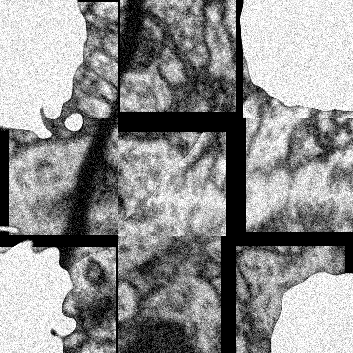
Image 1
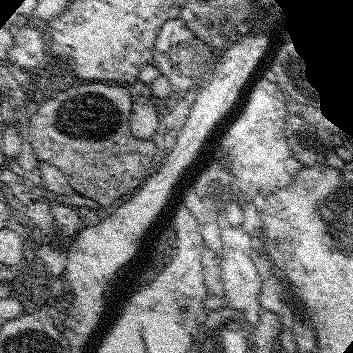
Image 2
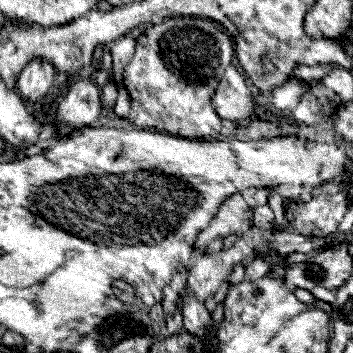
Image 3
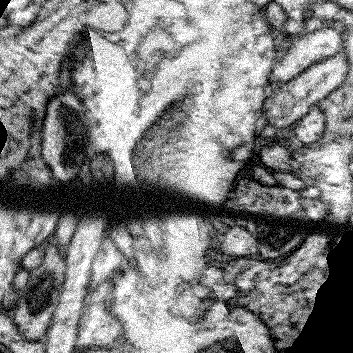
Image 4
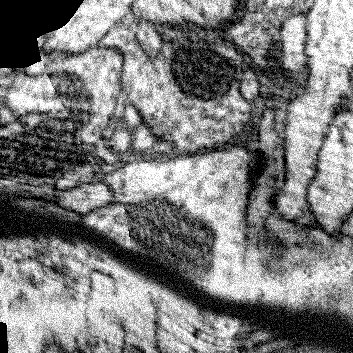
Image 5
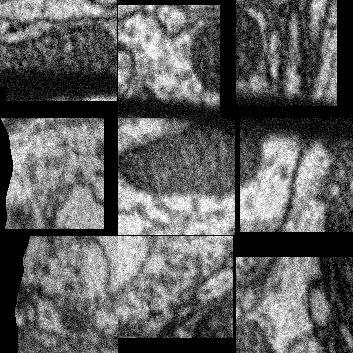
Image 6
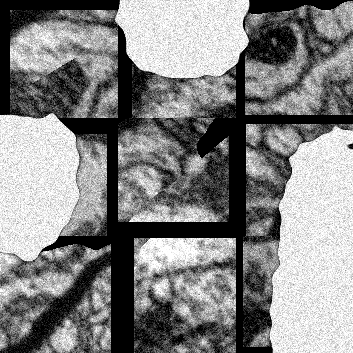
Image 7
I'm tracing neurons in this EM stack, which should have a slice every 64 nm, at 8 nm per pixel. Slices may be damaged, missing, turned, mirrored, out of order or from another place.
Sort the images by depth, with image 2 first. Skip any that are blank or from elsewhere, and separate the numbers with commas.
2, 7, 3, 4, 1, 5, 6

